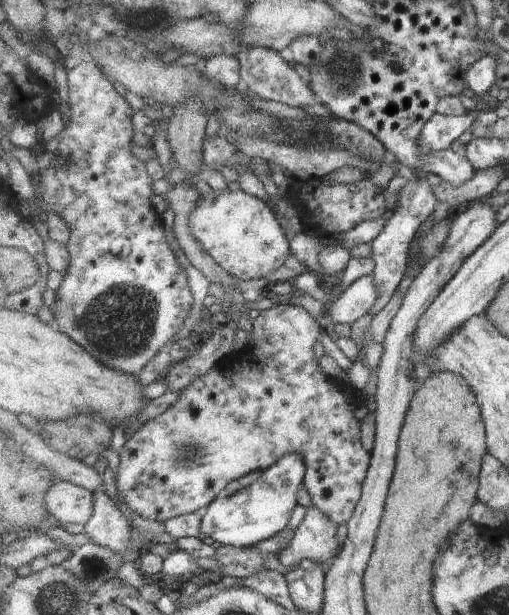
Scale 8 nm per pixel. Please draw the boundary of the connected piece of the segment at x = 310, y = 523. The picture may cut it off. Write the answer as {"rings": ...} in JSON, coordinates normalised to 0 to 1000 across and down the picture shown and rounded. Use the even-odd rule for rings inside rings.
{"rings":[[[613,820],[603,826],[599,846],[580,862],[568,888],[546,899],[548,912],[578,925],[595,911],[644,924],[672,894],[662,878],[662,855],[652,842]]]}

